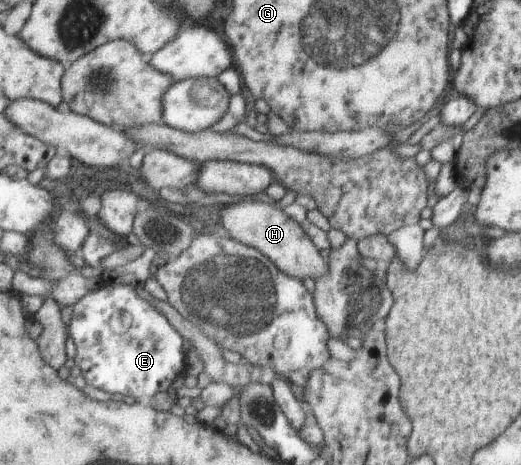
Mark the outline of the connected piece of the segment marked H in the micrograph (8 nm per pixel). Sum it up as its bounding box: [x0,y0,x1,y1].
[219,201,329,282]

